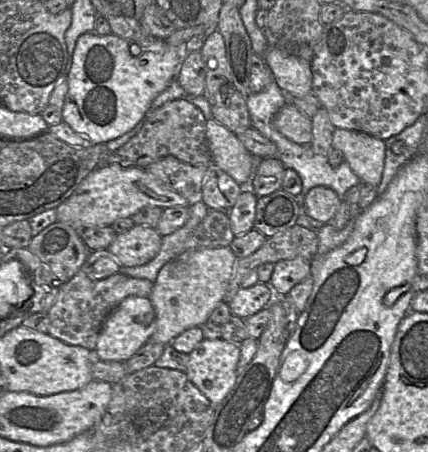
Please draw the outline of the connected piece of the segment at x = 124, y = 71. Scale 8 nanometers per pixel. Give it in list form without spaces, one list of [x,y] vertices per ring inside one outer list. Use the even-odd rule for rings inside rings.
[[[204,26],[177,29],[165,39],[166,49],[157,53],[141,49],[139,55],[130,52],[131,42],[116,36],[97,35],[87,32],[79,36],[73,53],[72,65],[67,76],[68,91],[62,110],[62,121],[75,132],[89,139],[93,144],[105,144],[131,131],[144,117],[153,100],[163,92],[173,79],[177,78],[180,64],[183,63],[187,51],[185,45],[194,36],[204,36]]]

